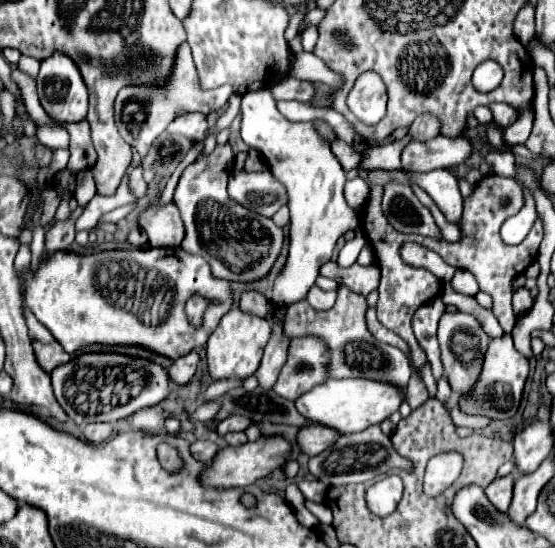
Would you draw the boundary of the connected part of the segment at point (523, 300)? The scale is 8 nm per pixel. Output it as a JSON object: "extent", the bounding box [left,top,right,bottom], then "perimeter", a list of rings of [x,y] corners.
{"extent":[513,286,533,316],"perimeter":[[[521,286],[519,290],[513,292],[513,312],[517,316],[521,316],[521,312],[527,312],[531,306],[533,306],[533,302],[531,302],[529,290],[525,286]]]}

